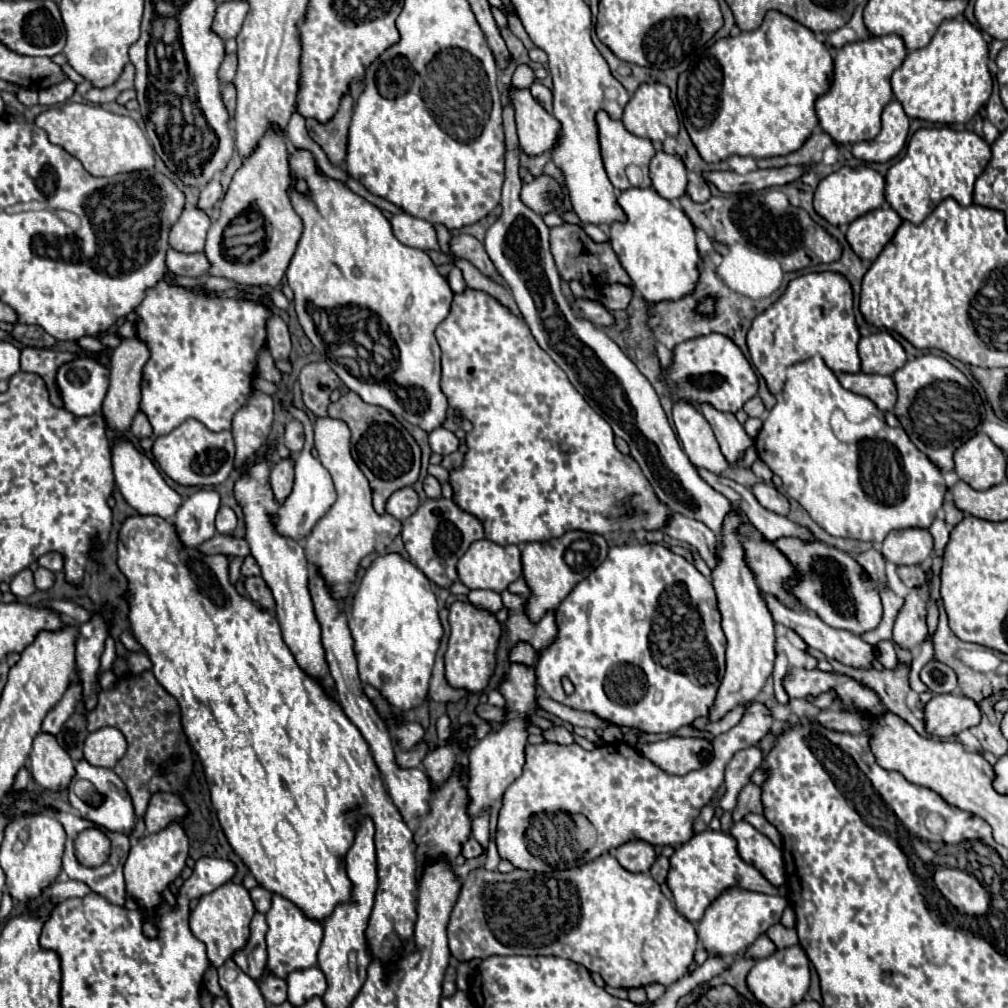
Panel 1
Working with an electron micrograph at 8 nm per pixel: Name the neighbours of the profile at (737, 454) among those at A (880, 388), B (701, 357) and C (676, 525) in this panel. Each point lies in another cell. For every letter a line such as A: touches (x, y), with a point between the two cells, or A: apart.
A: apart
B: touches (715, 407)
C: apart

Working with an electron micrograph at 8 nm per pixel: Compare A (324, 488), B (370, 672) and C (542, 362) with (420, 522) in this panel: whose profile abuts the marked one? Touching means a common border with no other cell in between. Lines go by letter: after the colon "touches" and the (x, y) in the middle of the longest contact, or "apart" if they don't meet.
A: apart
B: touches (421, 571)
C: touches (472, 514)

